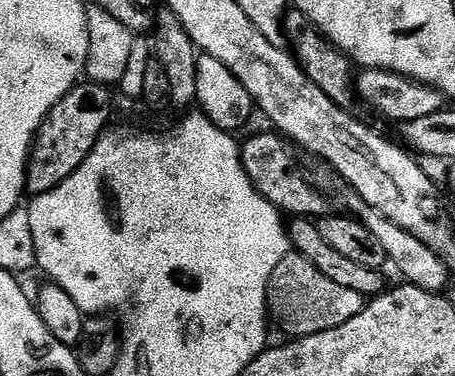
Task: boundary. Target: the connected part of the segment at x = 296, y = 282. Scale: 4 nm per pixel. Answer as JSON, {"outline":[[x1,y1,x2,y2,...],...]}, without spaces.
{"outline":[[294,252,278,262,267,285,268,315,272,323,276,323,287,334,285,336,292,339,304,338,335,328,337,324,345,324,345,320,353,320,353,316,357,316,364,305,363,295,352,292,350,288,341,288,341,284,333,284,329,276,317,272,309,260]]}

